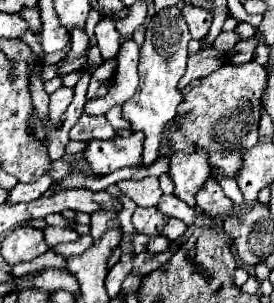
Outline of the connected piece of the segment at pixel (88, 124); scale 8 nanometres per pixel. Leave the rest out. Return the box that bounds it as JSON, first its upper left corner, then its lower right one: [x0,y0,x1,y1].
[70,114,116,142]

